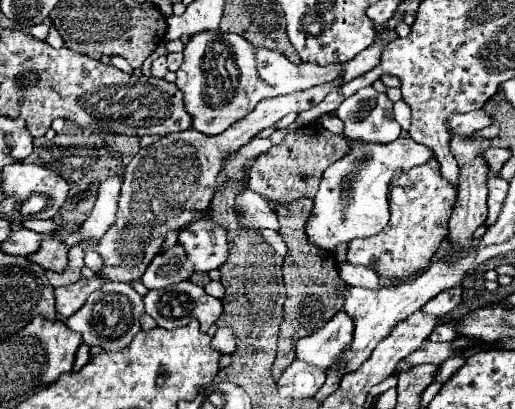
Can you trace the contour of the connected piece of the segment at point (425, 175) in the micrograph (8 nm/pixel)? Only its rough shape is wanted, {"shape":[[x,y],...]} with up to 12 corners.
{"shape":[[439,161],[397,171],[391,221],[347,261],[383,281],[429,267],[457,197]]}

